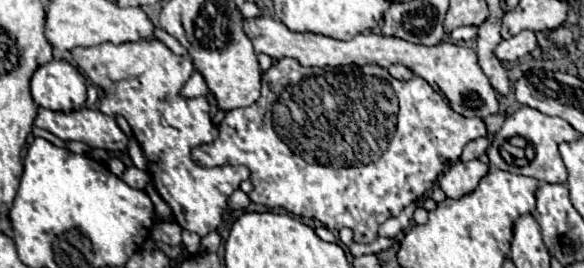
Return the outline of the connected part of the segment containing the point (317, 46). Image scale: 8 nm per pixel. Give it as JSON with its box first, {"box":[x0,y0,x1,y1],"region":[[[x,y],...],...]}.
{"box":[244,18,498,118],"region":[[[252,18],[244,20],[246,36],[254,44],[256,54],[264,52],[272,56],[274,60],[280,58],[296,58],[302,66],[346,66],[346,64],[356,64],[356,66],[366,66],[366,64],[378,64],[382,68],[388,68],[392,64],[402,64],[410,68],[416,76],[424,78],[430,86],[436,86],[450,102],[452,110],[456,110],[462,116],[478,116],[478,118],[488,118],[498,112],[498,96],[478,66],[478,56],[472,48],[452,44],[452,42],[440,42],[436,46],[420,46],[406,42],[396,36],[382,36],[382,34],[358,34],[348,42],[334,40],[322,34],[298,34],[288,30],[280,20],[274,18]]]}

